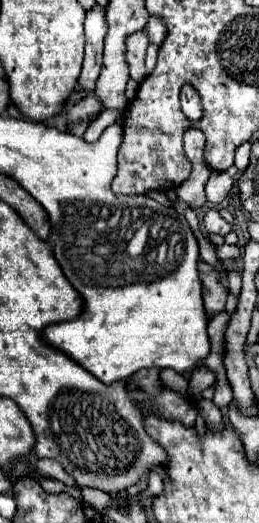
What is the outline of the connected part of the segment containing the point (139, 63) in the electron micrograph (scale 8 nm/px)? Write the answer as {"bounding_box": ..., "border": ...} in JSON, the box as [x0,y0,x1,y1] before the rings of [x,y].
{"bounding_box":[126,32,150,82],"border":[[[136,32],[126,40],[126,62],[130,66],[130,78],[136,82],[142,82],[146,76],[144,56],[146,56],[148,44],[150,40],[144,40],[142,32]]]}

